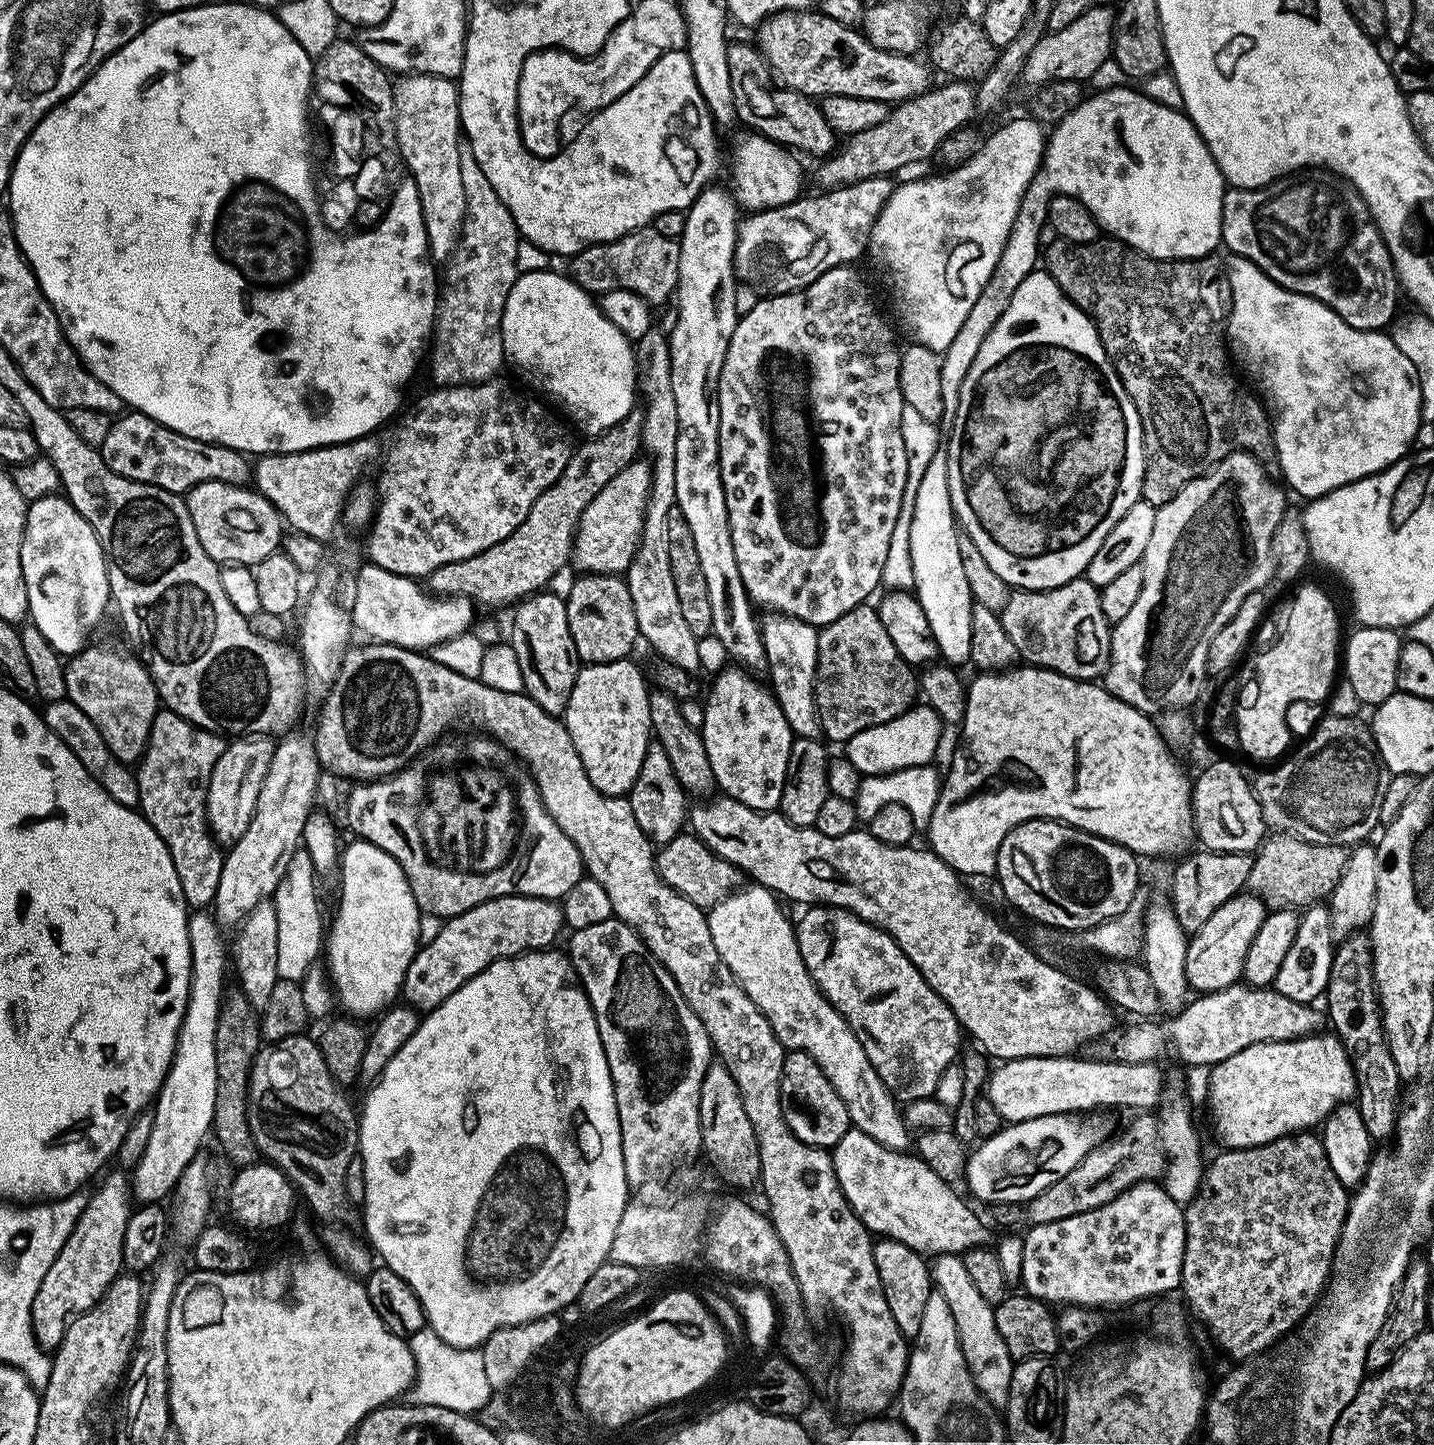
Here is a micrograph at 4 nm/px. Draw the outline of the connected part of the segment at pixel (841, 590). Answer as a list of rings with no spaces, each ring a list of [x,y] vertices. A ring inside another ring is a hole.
[[[852,266],[826,270],[826,274],[822,274],[822,278],[810,282],[810,286],[806,286],[802,290],[760,299],[758,306],[754,306],[754,310],[750,310],[750,314],[741,316],[736,321],[734,334],[730,338],[730,346],[726,350],[726,362],[722,366],[720,385],[718,386],[720,473],[722,474],[722,486],[726,494],[726,510],[730,518],[730,538],[734,542],[734,562],[738,564],[738,574],[742,574],[742,586],[746,586],[748,598],[753,605],[760,607],[761,604],[762,607],[768,608],[764,610],[769,613],[793,616],[796,620],[817,626],[823,626],[842,618],[842,614],[854,610],[854,606],[865,603],[869,599],[868,595],[875,588],[879,589],[881,587],[882,566],[886,566],[886,554],[890,550],[890,534],[894,534],[894,526],[900,517],[904,491],[906,490],[906,442],[902,442],[902,430],[900,429],[902,426],[902,410],[906,407],[900,389],[900,354],[902,348],[901,345],[896,345],[896,336],[892,333],[891,326],[884,321],[883,314],[876,309],[876,304],[872,301],[871,294],[868,293],[867,282],[855,272],[856,270]]]

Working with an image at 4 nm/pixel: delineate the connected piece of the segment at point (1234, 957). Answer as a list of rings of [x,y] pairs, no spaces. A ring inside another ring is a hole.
[[[1251,894],[1232,896],[1189,939],[1186,950],[1186,978],[1188,987],[1193,993],[1217,992],[1226,986],[1237,983],[1244,975],[1246,950],[1258,934],[1266,915],[1265,905],[1260,897]]]

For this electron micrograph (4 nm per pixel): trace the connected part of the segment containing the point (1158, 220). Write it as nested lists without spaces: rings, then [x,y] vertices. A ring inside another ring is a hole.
[[[1121,86],[1105,92],[1093,91],[1066,118],[1051,129],[1046,140],[1044,163],[1030,182],[1026,194],[1020,203],[1018,214],[1014,218],[1014,226],[1010,230],[1010,238],[1002,250],[1002,258],[998,258],[998,266],[994,266],[994,274],[990,274],[990,282],[982,286],[982,294],[978,294],[978,302],[966,314],[966,322],[962,322],[962,330],[958,330],[954,342],[942,353],[945,369],[960,368],[967,370],[974,366],[974,358],[978,358],[978,350],[982,350],[982,342],[986,342],[986,334],[994,330],[998,318],[1006,314],[1006,306],[1010,306],[1010,298],[1014,298],[1014,290],[1026,282],[1030,273],[1037,271],[1038,261],[1042,256],[1040,231],[1045,231],[1048,222],[1048,205],[1053,196],[1073,196],[1088,207],[1096,223],[1109,237],[1129,244],[1142,254],[1153,256],[1159,260],[1193,260],[1199,256],[1210,256],[1221,247],[1220,231],[1222,230],[1222,202],[1226,191],[1226,181],[1216,165],[1216,159],[1200,136],[1200,132],[1192,124],[1192,119],[1181,109],[1162,106],[1162,102],[1154,102],[1143,90],[1136,92],[1127,86]]]

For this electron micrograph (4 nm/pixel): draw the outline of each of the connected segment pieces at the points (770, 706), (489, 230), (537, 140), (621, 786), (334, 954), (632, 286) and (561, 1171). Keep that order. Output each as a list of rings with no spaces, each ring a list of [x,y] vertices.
[[[740,666],[724,667],[713,680],[712,693],[703,701],[702,735],[717,785],[723,795],[759,812],[779,809],[794,739],[779,702],[771,687],[763,688],[753,673]]]
[[[465,158],[462,162],[462,190],[466,190],[466,210],[464,211],[464,228],[460,232],[460,240],[456,243],[456,248],[452,252],[450,259],[447,261],[448,273],[442,276],[442,291],[438,296],[438,319],[434,329],[434,341],[430,346],[430,360],[432,356],[432,376],[436,379],[435,383],[440,386],[451,386],[454,384],[481,384],[484,380],[491,380],[497,375],[496,372],[503,364],[506,364],[504,355],[504,342],[502,340],[502,314],[506,306],[506,298],[510,294],[510,290],[514,286],[518,271],[516,267],[516,259],[518,258],[518,248],[522,241],[520,228],[514,222],[514,218],[510,214],[510,210],[506,206],[506,202],[502,202],[502,198],[498,198],[498,194],[494,192],[494,186],[490,184],[490,178],[483,173],[482,166],[476,164],[471,159]]]
[[[631,19],[623,20],[617,28],[606,38],[606,42],[600,47],[594,56],[581,58],[571,54],[565,54],[558,48],[544,48],[541,52],[531,52],[524,60],[520,71],[520,102],[518,111],[520,113],[520,136],[524,139],[524,147],[536,156],[551,158],[559,156],[565,151],[571,142],[579,141],[584,127],[593,116],[599,114],[606,106],[610,106],[626,90],[638,86],[642,78],[658,62],[660,51],[658,46],[649,46],[648,43],[638,38],[638,34]]]
[[[626,659],[584,664],[576,675],[574,690],[570,690],[562,717],[590,782],[607,796],[627,796],[638,778],[638,770],[642,770],[653,735],[648,701],[650,688],[644,685],[639,666],[632,663]]]
[[[359,838],[353,839],[353,844],[343,849],[340,863],[340,880],[338,885],[338,893],[340,892],[340,909],[336,912],[336,917],[330,920],[330,927],[326,932],[326,969],[328,979],[331,981],[331,988],[335,995],[335,1003],[341,1008],[344,1007],[349,1017],[364,1018],[360,1016],[372,1016],[385,1011],[401,995],[404,987],[404,979],[406,978],[406,970],[410,966],[413,956],[416,955],[416,949],[420,944],[420,907],[416,904],[414,894],[408,885],[406,874],[402,870],[402,866],[398,866],[398,862],[394,862],[394,858],[390,858],[390,854],[386,854],[386,850],[382,850],[378,846],[374,846],[369,840]]]
[[[655,226],[637,228],[617,240],[605,244],[590,244],[571,257],[570,275],[579,288],[590,294],[610,290],[630,290],[638,294],[647,304],[659,306],[673,299],[676,291],[676,267],[680,257],[680,245],[675,240],[658,234]]]
[[[556,951],[523,952],[520,956],[512,957],[511,960],[496,960],[489,968],[467,980],[454,994],[450,994],[450,998],[446,998],[446,1002],[442,1002],[435,1010],[427,1013],[421,1019],[418,1030],[410,1038],[410,1042],[406,1042],[406,1046],[402,1046],[402,1050],[398,1050],[398,1054],[394,1054],[394,1058],[390,1058],[390,1062],[386,1066],[386,1070],[382,1070],[379,1080],[367,1089],[368,1097],[364,1100],[364,1109],[361,1107],[358,1112],[360,1125],[358,1159],[364,1164],[366,1174],[362,1220],[364,1216],[364,1228],[368,1231],[367,1243],[374,1249],[375,1255],[379,1259],[380,1256],[384,1259],[381,1260],[383,1267],[394,1270],[394,1274],[398,1274],[398,1278],[405,1280],[410,1286],[410,1290],[414,1290],[430,1331],[438,1334],[438,1338],[442,1338],[442,1342],[455,1348],[480,1348],[486,1342],[486,1338],[490,1338],[490,1334],[494,1334],[500,1328],[525,1324],[534,1318],[554,1316],[563,1313],[562,1310],[567,1304],[575,1305],[582,1294],[582,1286],[586,1286],[586,1282],[590,1279],[590,1274],[594,1274],[594,1270],[598,1270],[598,1266],[602,1266],[604,1261],[609,1259],[610,1246],[614,1246],[614,1234],[618,1231],[618,1222],[622,1219],[624,1208],[630,1199],[630,1193],[628,1193],[630,1185],[626,1178],[622,1158],[622,1134],[620,1133],[618,1106],[614,1098],[614,1086],[610,1078],[606,1054],[602,1050],[602,1038],[598,1034],[596,1015],[592,1009],[592,1003],[588,1001],[588,996],[584,992],[584,985],[580,983],[580,977],[576,974],[576,967],[572,965],[571,959],[563,951],[560,951],[561,953]]]

